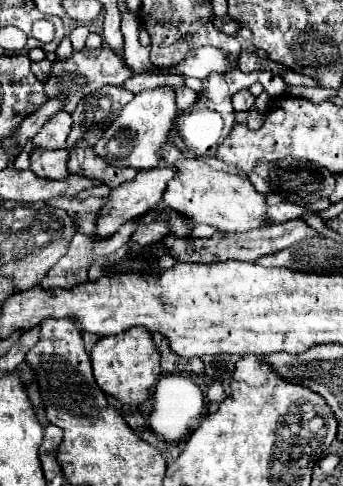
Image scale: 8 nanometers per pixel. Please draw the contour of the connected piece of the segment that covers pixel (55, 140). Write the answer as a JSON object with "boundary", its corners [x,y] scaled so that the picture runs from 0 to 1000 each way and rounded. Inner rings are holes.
{"boundary":[[[172,230],[160,235],[125,263],[120,272],[96,284],[96,296],[114,305],[137,305],[137,309],[166,309],[166,305],[190,305],[195,300],[195,280],[207,272],[207,255],[213,243],[195,230]]]}

